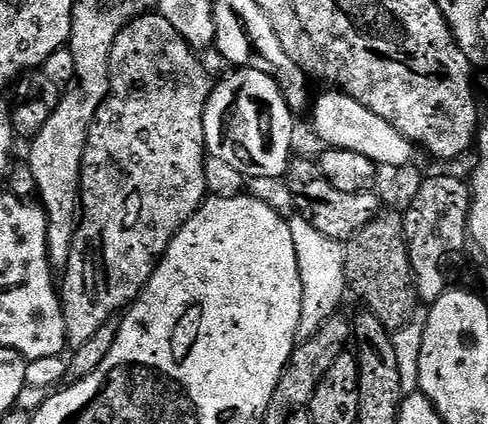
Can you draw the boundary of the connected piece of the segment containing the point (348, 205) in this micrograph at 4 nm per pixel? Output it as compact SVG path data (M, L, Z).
M294 158L285 174L285 182L297 207L296 212L319 233L340 243L347 243L366 225L372 222L382 210L383 204L376 194L367 192L338 191L328 183L316 160Z

